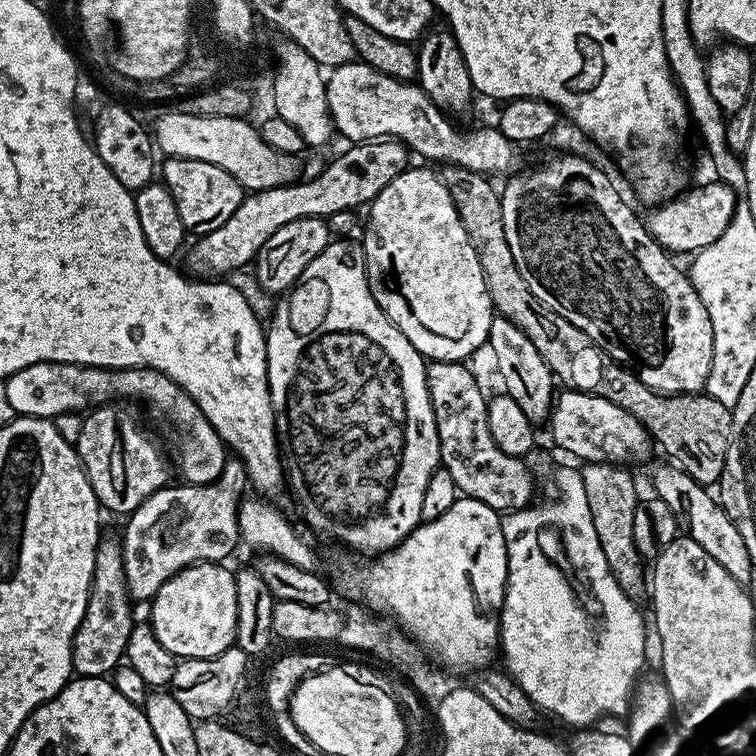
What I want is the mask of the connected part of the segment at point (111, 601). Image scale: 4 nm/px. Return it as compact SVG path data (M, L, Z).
M105 535L96 547L96 569L88 592L86 614L72 643L72 671L77 677L103 676L116 671L128 651L132 629L133 599L129 596L124 573L124 546L119 539Z

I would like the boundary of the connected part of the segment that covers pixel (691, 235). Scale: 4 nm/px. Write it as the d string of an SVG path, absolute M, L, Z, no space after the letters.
M713 183L704 184L701 188L689 187L679 196L673 196L672 199L655 205L649 211L652 213L646 216L648 233L664 247L665 252L698 253L704 247L710 246L729 226L738 201L738 193L726 184Z

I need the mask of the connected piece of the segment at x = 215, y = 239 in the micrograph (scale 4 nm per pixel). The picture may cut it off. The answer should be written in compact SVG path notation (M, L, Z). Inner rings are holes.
M397 139L369 140L367 143L353 143L346 148L348 149L341 156L334 157L325 166L321 176L316 176L313 180L300 178L290 184L264 188L260 192L249 191L238 206L238 210L234 210L234 214L230 214L230 218L226 218L226 222L222 222L218 230L210 230L195 241L197 244L192 249L191 247L187 249L187 252L189 251L187 271L196 278L224 278L231 273L247 269L255 261L262 246L265 246L266 242L286 223L300 218L331 218L330 216L336 216L339 212L348 212L351 208L363 209L371 205L372 200L378 198L378 194L382 194L382 190L386 190L386 186L390 186L390 182L394 182L394 178L398 178L398 174L402 174L410 166L408 160L410 149L407 144L402 144Z

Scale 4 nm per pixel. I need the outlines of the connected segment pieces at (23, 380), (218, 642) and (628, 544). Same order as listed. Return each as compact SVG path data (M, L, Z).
M38 362L34 366L26 366L26 370L18 370L13 376L3 381L6 398L10 398L10 406L16 416L42 416L53 418L66 415L67 412L77 412L91 409L93 406L104 406L115 396L141 396L146 407L152 411L152 416L162 423L168 424L168 444L172 447L171 459L174 468L180 471L180 480L190 484L213 484L223 472L226 459L224 439L210 426L206 414L198 410L194 398L190 398L166 374L153 368L83 368L80 364L51 364Z
M223 563L192 564L174 573L151 598L150 623L158 642L178 658L201 660L222 654L236 642L236 572Z
M585 463L580 470L587 506L590 508L591 521L597 531L602 554L618 586L626 595L637 599L646 592L646 570L643 570L640 564L642 557L634 546L634 511L637 510L640 494L629 472L623 465L610 463Z

